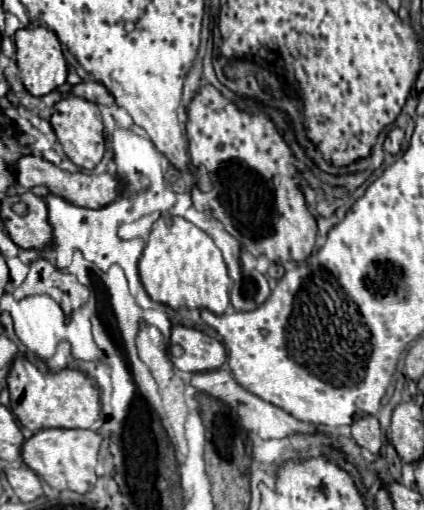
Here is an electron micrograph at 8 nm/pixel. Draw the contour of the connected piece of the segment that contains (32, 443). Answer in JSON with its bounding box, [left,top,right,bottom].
[22,428,102,494]

